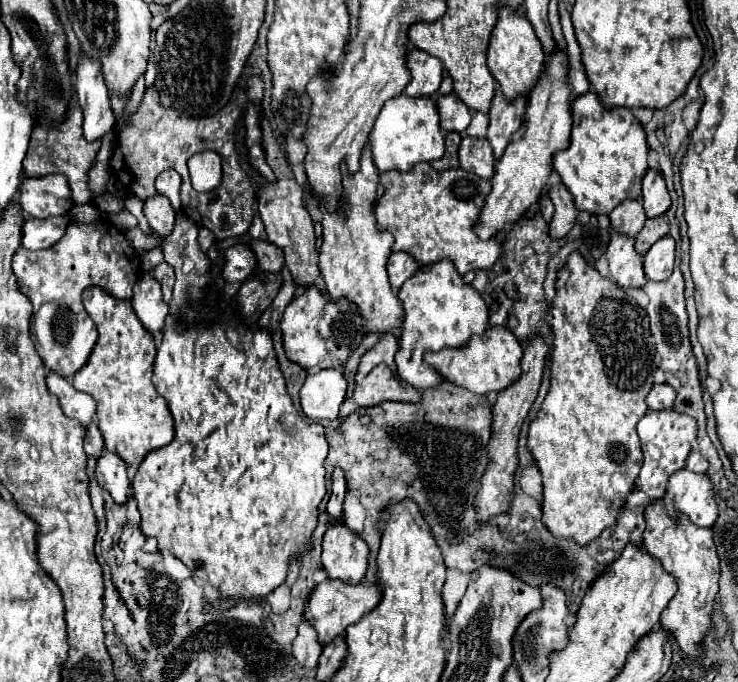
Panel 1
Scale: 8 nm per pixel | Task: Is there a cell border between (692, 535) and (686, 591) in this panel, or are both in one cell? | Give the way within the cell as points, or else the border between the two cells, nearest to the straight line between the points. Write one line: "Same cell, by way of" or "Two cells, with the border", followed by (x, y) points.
Same cell, by way of (691, 581)

